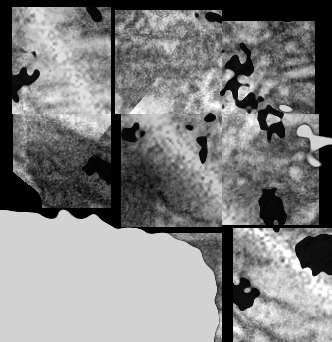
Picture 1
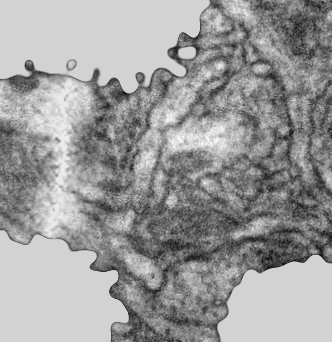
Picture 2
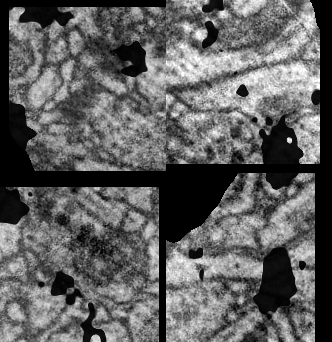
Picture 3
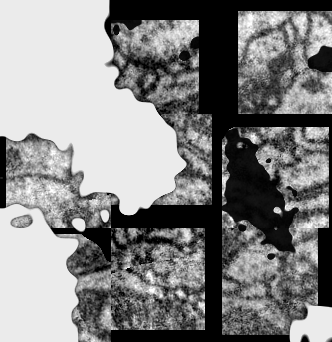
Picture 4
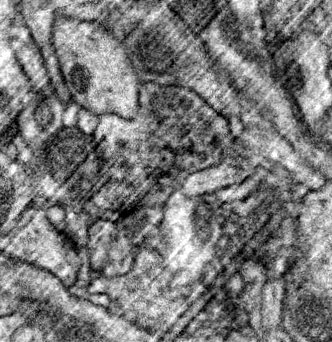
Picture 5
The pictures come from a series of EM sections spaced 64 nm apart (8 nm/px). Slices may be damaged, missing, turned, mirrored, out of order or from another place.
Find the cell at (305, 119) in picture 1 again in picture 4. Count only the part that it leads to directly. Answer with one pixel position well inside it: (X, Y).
(311, 104)

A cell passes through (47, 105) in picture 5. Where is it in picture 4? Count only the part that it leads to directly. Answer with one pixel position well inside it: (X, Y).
(257, 260)

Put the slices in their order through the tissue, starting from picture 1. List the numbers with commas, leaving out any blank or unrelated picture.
1, 2, 5, 3, 4

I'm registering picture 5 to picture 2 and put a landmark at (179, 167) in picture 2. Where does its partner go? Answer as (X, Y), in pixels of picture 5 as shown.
(205, 218)

